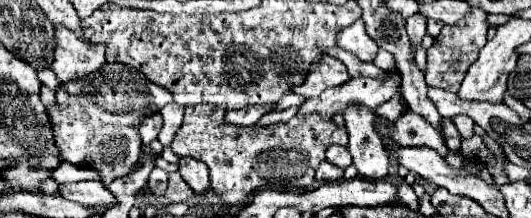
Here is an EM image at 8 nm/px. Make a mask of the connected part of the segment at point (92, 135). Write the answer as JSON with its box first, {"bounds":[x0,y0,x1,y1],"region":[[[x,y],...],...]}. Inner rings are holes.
{"bounds":[48,63,174,185],"region":[[[108,63],[98,75],[90,75],[90,79],[82,79],[82,83],[64,83],[56,91],[60,111],[54,111],[54,107],[48,109],[62,161],[98,169],[104,185],[126,175],[140,159],[142,143],[138,125],[150,113],[154,115],[164,105],[172,103],[172,99],[174,95],[166,87],[154,85],[142,73],[118,63]]]}

